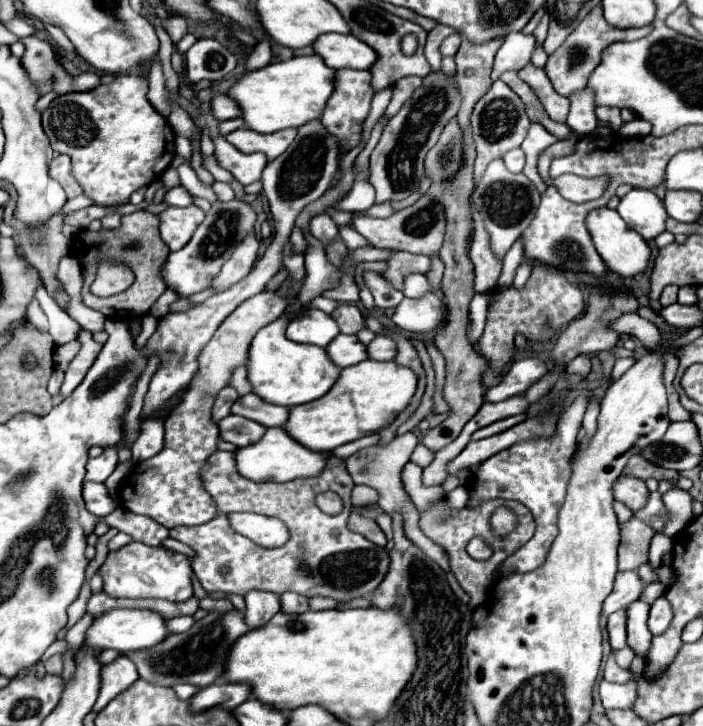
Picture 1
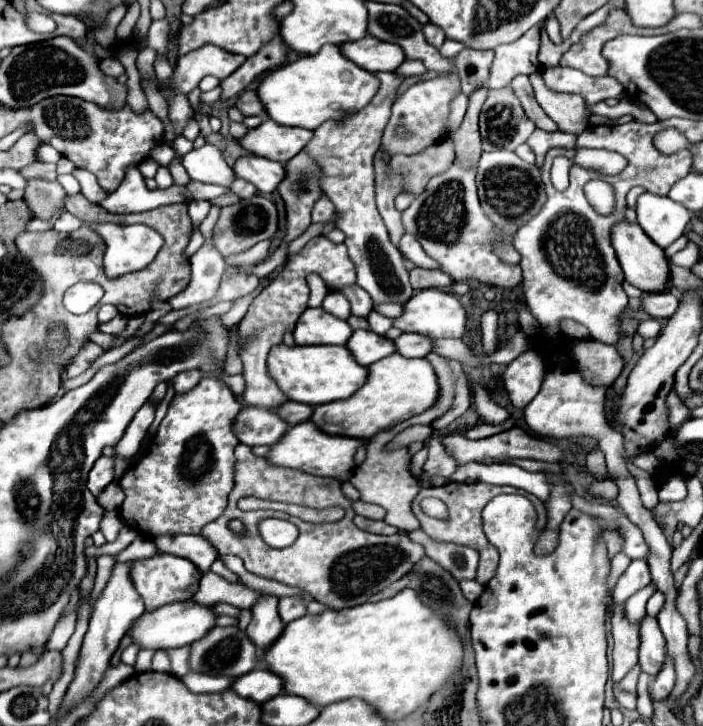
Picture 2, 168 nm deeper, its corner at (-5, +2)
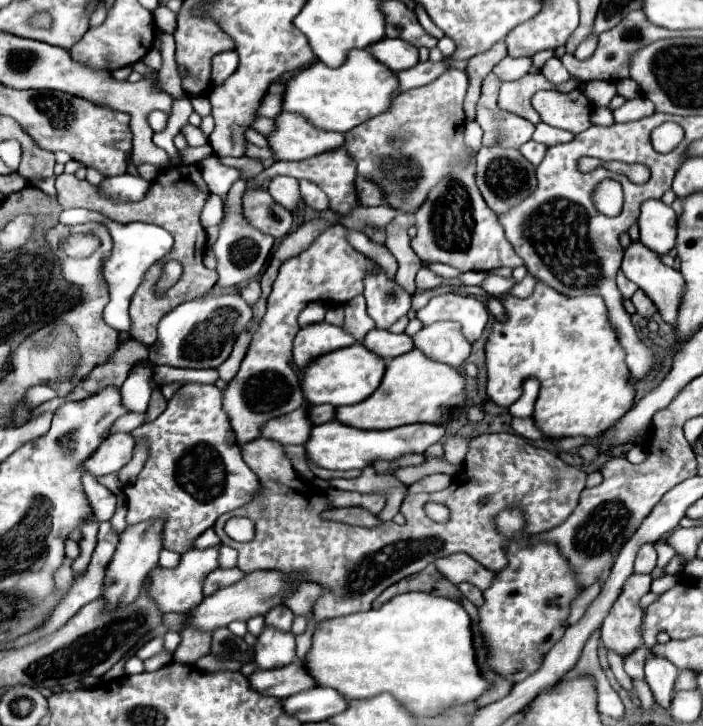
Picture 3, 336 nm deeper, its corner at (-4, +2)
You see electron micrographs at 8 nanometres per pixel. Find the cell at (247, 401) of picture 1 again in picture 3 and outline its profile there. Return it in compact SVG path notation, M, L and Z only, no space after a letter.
M322 404L322 406L310 406L310 420L314 424L324 424L336 418L336 408L332 404Z

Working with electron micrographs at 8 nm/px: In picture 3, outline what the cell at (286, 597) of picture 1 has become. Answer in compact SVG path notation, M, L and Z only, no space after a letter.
M278 606L278 608L272 608L264 618L266 618L266 626L276 628L276 630L280 630L280 632L290 632L294 614L292 614L292 610L286 608L286 606Z

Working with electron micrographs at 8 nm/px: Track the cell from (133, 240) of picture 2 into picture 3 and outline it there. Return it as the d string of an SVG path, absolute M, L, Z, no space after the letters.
M70 208L70 210L64 210L60 214L60 222L62 224L84 224L84 222L100 222L100 224L106 224L106 228L110 230L112 234L112 240L114 240L114 248L112 248L112 256L108 258L108 262L104 264L104 278L110 286L110 302L104 310L104 320L106 324L110 324L112 328L120 330L120 332L126 332L130 334L130 328L132 328L132 322L130 322L130 316L128 316L128 304L130 304L130 298L134 296L134 292L138 290L138 286L142 284L144 280L144 274L148 272L148 268L162 260L166 254L170 254L172 250L172 236L156 226L156 224L144 224L144 222L130 222L130 224L120 224L120 222L112 222L108 220L106 216L102 216L100 212L92 212L92 210L86 210L86 208Z

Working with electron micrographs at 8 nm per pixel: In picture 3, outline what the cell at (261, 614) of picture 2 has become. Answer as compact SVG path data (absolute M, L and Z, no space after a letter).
M264 628L254 646L256 666L260 670L282 668L296 658L296 642L292 632L274 632L274 628Z

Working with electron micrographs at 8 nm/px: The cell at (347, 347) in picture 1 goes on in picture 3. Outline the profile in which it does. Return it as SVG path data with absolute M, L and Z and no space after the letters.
M374 328L364 338L364 346L370 348L372 352L378 352L378 356L388 360L388 358L396 358L400 354L410 352L414 348L414 340L408 334L394 334L388 330Z

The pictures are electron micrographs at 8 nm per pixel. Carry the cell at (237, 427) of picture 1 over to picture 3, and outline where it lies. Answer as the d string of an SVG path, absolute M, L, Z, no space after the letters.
M302 404L294 412L288 412L286 416L278 416L262 426L262 436L278 440L280 444L306 444L310 438L312 422L308 418L310 404Z

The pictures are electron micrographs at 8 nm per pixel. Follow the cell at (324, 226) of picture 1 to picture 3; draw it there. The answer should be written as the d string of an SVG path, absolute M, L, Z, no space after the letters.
M300 180L300 194L306 206L314 210L328 208L328 196L322 192L322 188L310 180Z

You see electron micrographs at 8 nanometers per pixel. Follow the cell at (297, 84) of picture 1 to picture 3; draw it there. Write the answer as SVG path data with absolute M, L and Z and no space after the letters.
M368 50L350 52L346 64L342 68L330 68L316 60L312 66L300 70L294 78L286 82L286 112L302 112L310 122L318 124L318 128L348 132L354 126L384 114L390 110L394 98L398 96L400 82L394 70L378 62Z

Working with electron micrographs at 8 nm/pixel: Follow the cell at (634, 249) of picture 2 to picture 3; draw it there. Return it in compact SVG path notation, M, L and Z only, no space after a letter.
M632 242L630 248L624 252L622 272L626 274L628 280L638 284L638 288L646 292L646 296L656 304L662 320L674 326L676 324L676 316L678 316L678 308L680 308L680 300L682 300L682 292L684 292L684 278L682 278L682 274L678 270L674 270L674 268L664 266L660 262L660 256L650 252L642 242Z

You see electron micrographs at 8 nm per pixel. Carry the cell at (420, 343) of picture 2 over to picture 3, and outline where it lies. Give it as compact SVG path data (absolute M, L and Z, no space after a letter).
M436 322L424 326L414 336L414 344L422 352L426 352L426 356L430 356L432 360L456 368L464 366L472 352L472 344L462 336L462 330L456 322Z

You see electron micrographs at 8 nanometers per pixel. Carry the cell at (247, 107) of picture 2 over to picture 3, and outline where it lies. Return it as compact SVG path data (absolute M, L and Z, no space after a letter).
M274 82L266 94L266 98L262 100L262 108L258 110L260 116L266 118L274 118L282 112L282 100L284 100L284 82Z

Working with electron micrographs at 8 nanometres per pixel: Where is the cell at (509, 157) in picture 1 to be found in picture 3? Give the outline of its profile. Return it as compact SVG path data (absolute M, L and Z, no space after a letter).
M530 140L530 142L526 142L526 144L520 146L520 152L524 154L524 158L530 160L534 166L540 164L540 160L542 160L544 154L546 154L546 150L548 150L548 146L544 146L544 144L540 144L540 142L534 142L534 140Z

